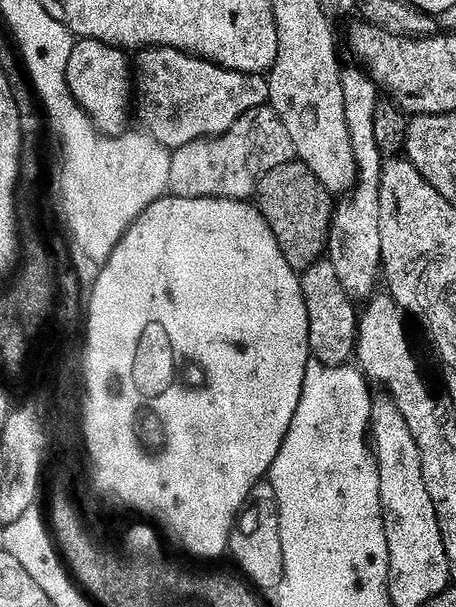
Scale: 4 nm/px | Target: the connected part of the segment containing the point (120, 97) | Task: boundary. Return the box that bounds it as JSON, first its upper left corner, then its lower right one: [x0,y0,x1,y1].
[68,39,134,136]

